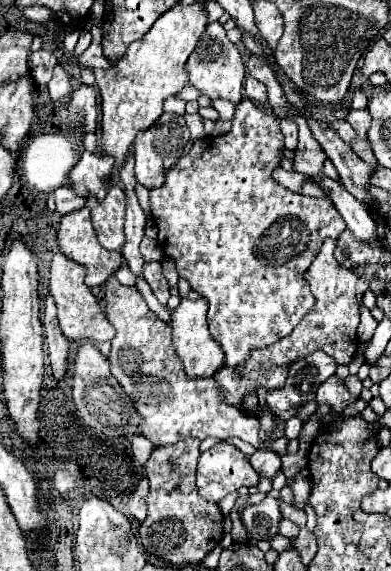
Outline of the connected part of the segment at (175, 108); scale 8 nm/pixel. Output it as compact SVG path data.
M170 96L164 101L164 112L173 112L174 114L186 114L186 102L177 98L176 96Z

